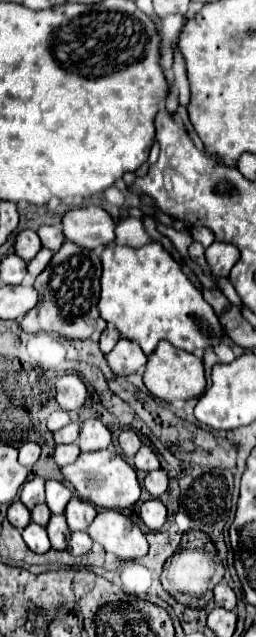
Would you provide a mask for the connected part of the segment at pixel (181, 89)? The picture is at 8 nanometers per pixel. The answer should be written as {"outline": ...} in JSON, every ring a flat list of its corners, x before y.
{"outline":[[176,42,173,43,174,46,174,63,172,65,172,73,174,77,173,85,177,88,178,101,182,106,188,104,188,79,186,76,186,68,183,56,178,50]]}

